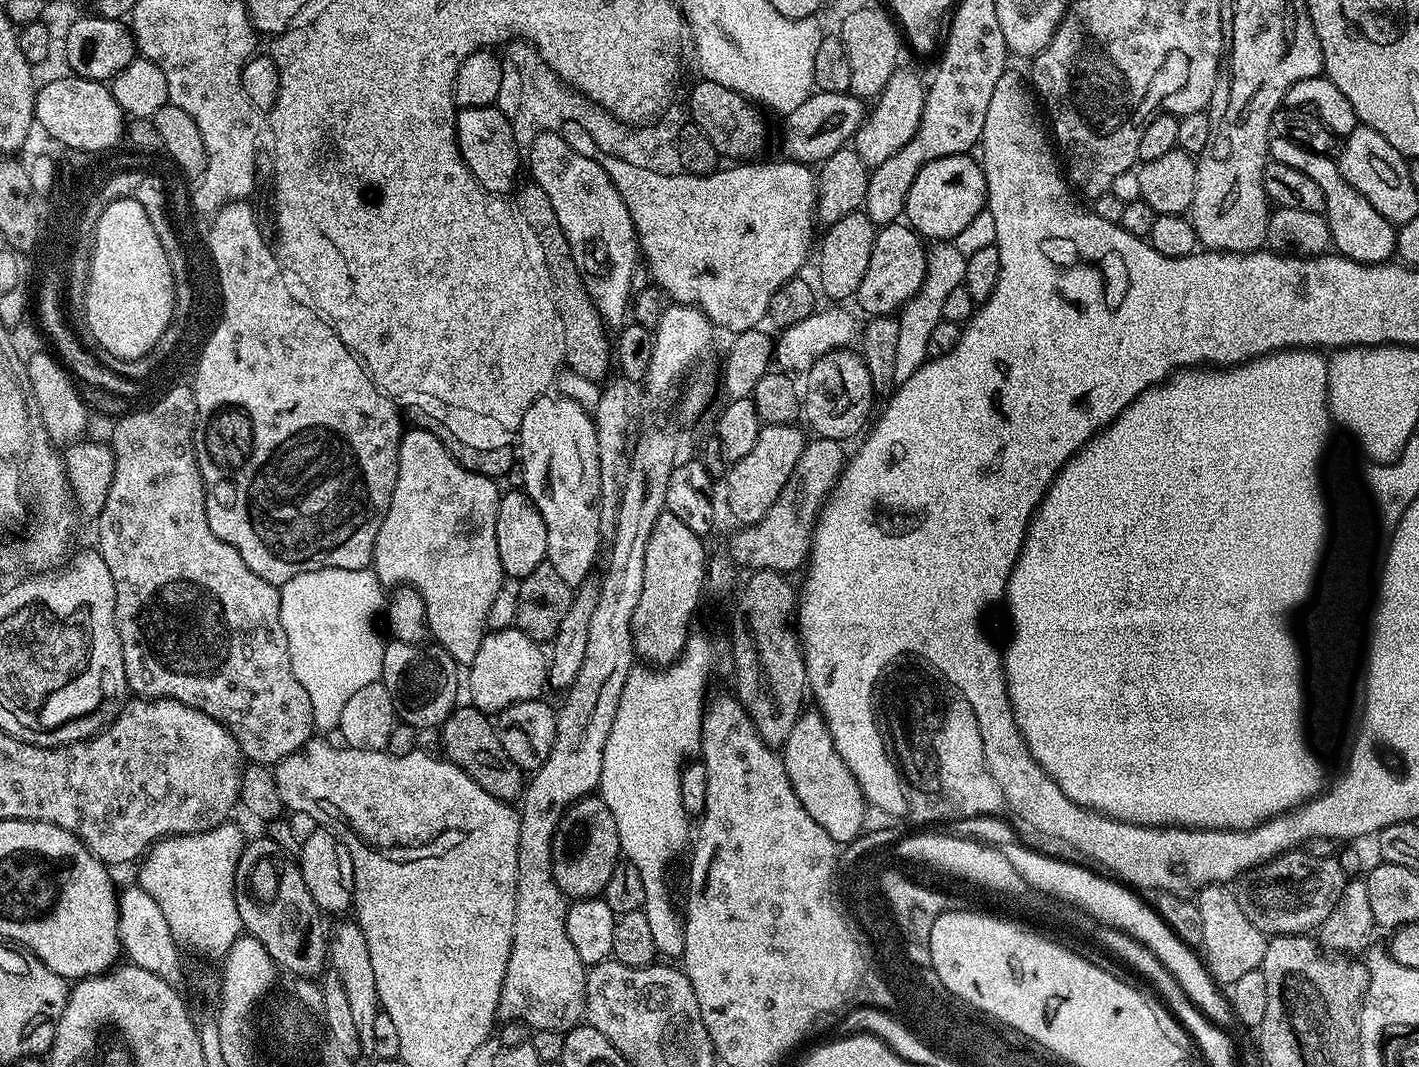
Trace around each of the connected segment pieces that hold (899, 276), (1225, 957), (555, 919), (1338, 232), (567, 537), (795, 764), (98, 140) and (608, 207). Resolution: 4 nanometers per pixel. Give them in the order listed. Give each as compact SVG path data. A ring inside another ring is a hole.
M904 222L883 225L874 238L874 250L870 250L866 275L862 277L862 286L858 286L854 297L865 317L899 313L904 304L918 294L926 274L927 260L926 244L919 232Z
M1208 884L1200 889L1194 903L1202 914L1203 963L1218 985L1227 986L1238 982L1242 974L1250 974L1250 970L1263 965L1268 945L1266 933L1258 930L1258 926L1254 926L1254 922L1242 914L1242 906L1238 906L1238 898L1231 887Z
M516 894L514 910L514 938L512 953L506 966L506 978L502 982L499 1015L508 1020L521 1020L529 1024L532 1030L554 1030L565 1033L581 1023L584 1016L584 977L586 966L578 958L570 938L566 934L566 914L568 913L569 897L558 894L554 904L536 904L536 898L526 900L530 904L522 906L522 894Z
M1276 134L1269 139L1268 155L1272 160L1282 162L1286 166L1294 166L1294 170L1302 170L1306 178L1318 182L1322 194L1326 194L1326 219L1332 235L1332 244L1339 255L1350 258L1359 264L1387 264L1397 255L1397 229L1359 190L1352 188L1350 182L1340 173L1339 163L1331 155L1323 152L1311 152L1295 144L1283 134Z
M545 394L539 396L533 404L526 410L526 414L520 423L520 435L518 437L518 445L520 444L520 452L518 448L518 461L525 468L525 484L523 491L528 493L529 498L534 502L534 506L538 506L538 514L542 514L542 522L546 522L546 542L548 543L548 559L547 563L554 566L554 570L558 570L558 574L562 577L562 582L566 582L573 590L580 587L589 579L588 576L592 572L592 567L596 564L596 555L600 552L602 539L599 532L599 506L600 506L600 470L599 470L599 450L598 438L596 437L596 427L593 424L593 417L584 409L577 401L572 401L568 397L559 394Z
M801 711L800 717L794 722L794 730L790 730L790 738L782 746L782 759L786 766L786 774L790 778L790 786L794 786L794 794L798 794L798 802L806 806L806 814L830 834L830 838L837 846L849 846L865 831L864 819L870 813L870 805L864 799L862 790L854 778L854 774L846 766L846 762L838 754L834 738L828 729L828 723L820 715L819 711Z
M64 74L61 80L52 80L37 91L35 123L48 138L91 154L114 147L126 132L126 117L118 102L114 102L111 87L99 80L71 74Z
M559 131L539 133L528 146L526 164L530 166L533 183L541 186L550 200L554 216L570 245L572 261L605 327L618 330L630 312L631 284L640 256L636 228L603 165L576 152L561 136Z

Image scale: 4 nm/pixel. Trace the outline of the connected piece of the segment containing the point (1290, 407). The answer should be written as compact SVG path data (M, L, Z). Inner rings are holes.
M1286 348L1283 352L1271 352L1269 356L1260 356L1257 360L1245 360L1239 366L1218 368L1215 366L1193 366L1177 370L1164 381L1147 388L1122 414L1106 428L1101 428L1075 456L1065 462L1062 471L1052 479L1052 485L1044 495L1044 501L1036 507L1032 523L1016 565L1008 579L1008 616L1012 619L1012 637L1008 640L1008 649L1003 649L1004 677L1008 683L1008 697L1012 703L1012 713L1018 730L1030 750L1030 754L1040 763L1042 770L1054 778L1054 782L1075 804L1083 808L1092 808L1113 820L1127 824L1141 824L1147 828L1175 826L1178 828L1235 828L1243 830L1254 828L1271 816L1279 816L1293 811L1297 800L1308 796L1320 781L1316 760L1304 752L1300 744L1300 684L1296 684L1296 652L1292 652L1292 640L1284 632L1284 612L1288 604L1296 604L1308 588L1308 556L1316 564L1316 548L1320 548L1320 496L1316 496L1316 459L1319 459L1320 447L1324 441L1334 436L1334 421L1328 411L1328 360L1319 351L1311 348Z

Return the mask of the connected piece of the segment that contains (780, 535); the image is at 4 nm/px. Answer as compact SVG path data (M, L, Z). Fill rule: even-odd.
M812 438L805 443L802 458L798 458L798 466L794 466L794 474L790 474L790 482L786 482L786 486L774 502L774 506L770 506L770 510L766 510L766 514L756 524L740 526L735 529L737 532L733 534L726 552L741 569L744 567L748 568L747 570L792 574L795 568L803 569L805 567L808 554L812 551L812 530L816 526L816 518L828 497L832 495L836 481L844 472L846 463L844 448L845 445L839 440Z

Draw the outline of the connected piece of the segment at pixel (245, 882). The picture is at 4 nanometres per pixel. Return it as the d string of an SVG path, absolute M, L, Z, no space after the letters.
M271 838L263 839L249 839L245 843L244 853L238 858L236 867L236 905L243 931L262 942L272 961L283 971L285 968L292 972L293 977L319 977L326 968L326 932L320 929L321 910L314 898L310 898L306 882L302 882L299 863Z

